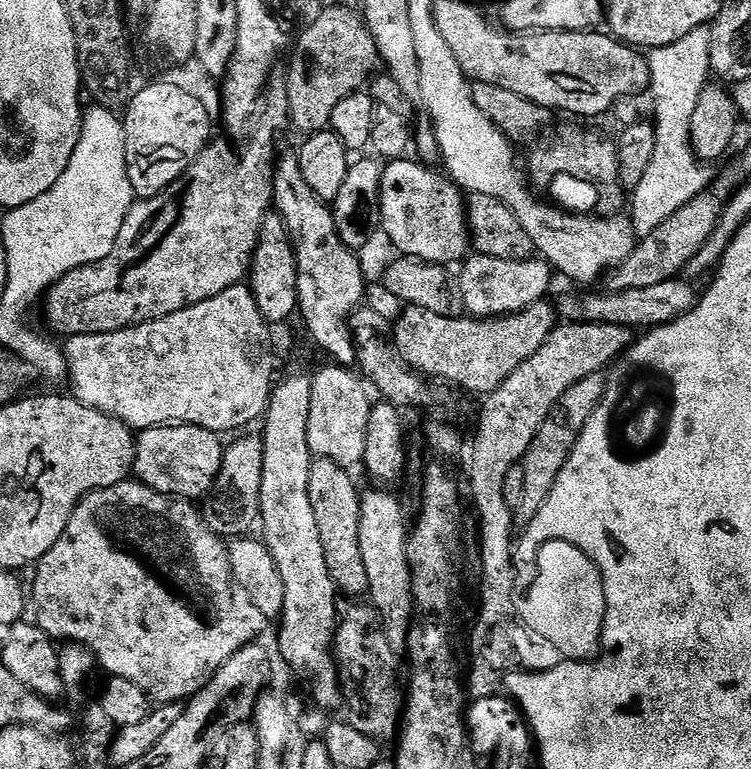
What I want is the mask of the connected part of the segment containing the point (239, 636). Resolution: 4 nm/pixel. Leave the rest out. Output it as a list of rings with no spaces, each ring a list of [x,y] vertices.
[[[129,478],[118,482],[114,486],[109,488],[99,488],[97,492],[91,492],[89,496],[83,496],[83,498],[78,502],[76,509],[70,514],[70,522],[66,526],[66,530],[62,534],[62,538],[58,538],[58,542],[54,542],[54,546],[50,546],[48,551],[41,560],[35,565],[34,571],[36,571],[36,581],[33,582],[32,588],[30,584],[30,604],[36,607],[36,616],[34,616],[34,623],[43,630],[47,636],[52,637],[53,640],[57,642],[71,642],[80,645],[81,648],[87,648],[89,652],[92,653],[95,663],[100,664],[105,668],[105,673],[108,676],[117,676],[118,678],[127,678],[128,681],[134,682],[138,686],[142,686],[142,690],[147,694],[148,699],[155,702],[157,705],[161,704],[174,704],[177,702],[187,701],[189,698],[196,695],[197,692],[203,690],[204,685],[208,683],[215,672],[225,662],[230,659],[234,654],[238,654],[238,650],[242,650],[247,644],[253,643],[257,639],[256,636],[260,631],[263,630],[264,624],[266,624],[266,618],[262,614],[262,610],[258,610],[258,606],[254,606],[250,602],[250,598],[237,589],[236,585],[232,583],[231,579],[227,575],[224,576],[212,576],[216,572],[216,563],[221,563],[222,552],[216,548],[204,548],[204,536],[206,537],[206,529],[204,526],[204,518],[201,509],[197,507],[195,503],[191,500],[179,500],[177,496],[167,496],[166,494],[158,494],[158,490],[150,490],[150,486],[141,484],[139,480],[135,478]]]

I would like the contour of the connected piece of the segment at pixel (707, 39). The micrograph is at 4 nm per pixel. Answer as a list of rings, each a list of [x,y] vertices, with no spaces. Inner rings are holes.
[[[707,24],[698,26],[686,34],[686,38],[678,38],[678,42],[670,42],[670,46],[651,49],[647,53],[648,69],[652,74],[652,83],[650,85],[650,97],[656,103],[656,117],[654,123],[656,133],[658,134],[658,146],[654,149],[654,158],[650,162],[650,170],[642,174],[642,182],[631,193],[630,219],[636,230],[637,237],[643,238],[651,234],[670,214],[678,214],[682,206],[686,206],[698,194],[709,191],[710,185],[714,180],[712,172],[707,163],[699,160],[696,151],[692,148],[692,139],[690,138],[690,122],[694,118],[694,110],[698,110],[698,98],[702,98],[702,90],[708,87],[710,77],[713,75],[710,66],[710,42],[712,41],[712,30]]]

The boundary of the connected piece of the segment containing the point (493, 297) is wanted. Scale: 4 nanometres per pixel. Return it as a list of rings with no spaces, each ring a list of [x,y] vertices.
[[[472,254],[463,261],[458,272],[460,289],[467,315],[473,318],[503,316],[509,312],[526,310],[534,302],[545,299],[549,294],[548,283],[554,272],[551,267],[539,268],[535,259],[503,260],[493,256]]]

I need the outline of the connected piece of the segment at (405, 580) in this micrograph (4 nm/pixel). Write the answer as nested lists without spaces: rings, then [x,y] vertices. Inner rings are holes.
[[[365,491],[360,498],[360,517],[358,518],[358,546],[362,550],[362,566],[366,568],[368,592],[371,603],[378,613],[386,638],[393,649],[400,650],[408,643],[408,634],[414,623],[410,613],[413,611],[410,593],[408,562],[404,558],[406,543],[406,524],[404,528],[404,508],[391,496],[391,491]]]

